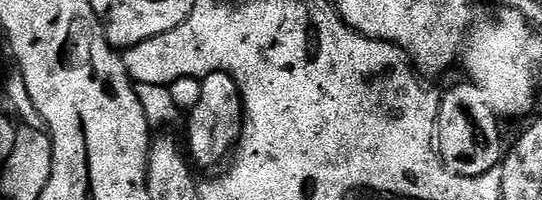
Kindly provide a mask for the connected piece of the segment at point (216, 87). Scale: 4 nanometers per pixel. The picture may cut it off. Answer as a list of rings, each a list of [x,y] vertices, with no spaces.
[[[215,72],[203,77],[200,80],[200,85],[202,86],[202,94],[198,97],[198,106],[194,106],[194,110],[187,113],[186,116],[186,120],[188,120],[188,144],[186,140],[186,148],[191,159],[197,165],[200,163],[204,168],[212,168],[215,164],[222,163],[224,159],[225,163],[233,155],[236,145],[240,143],[240,131],[244,129],[244,100],[240,96],[236,80],[230,78],[230,74],[225,72]]]

